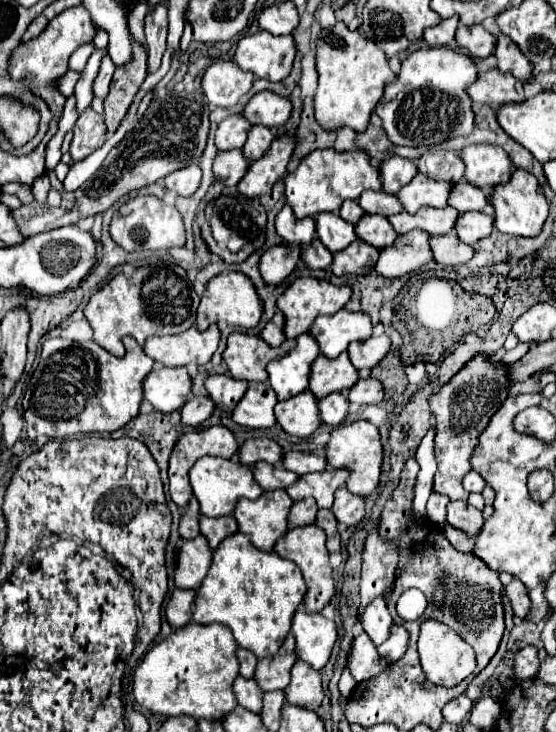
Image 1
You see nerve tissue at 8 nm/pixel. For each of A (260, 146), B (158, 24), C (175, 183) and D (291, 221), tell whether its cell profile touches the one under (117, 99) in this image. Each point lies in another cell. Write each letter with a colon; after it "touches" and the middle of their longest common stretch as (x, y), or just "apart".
A: apart
B: touches (146, 60)
C: apart
D: apart

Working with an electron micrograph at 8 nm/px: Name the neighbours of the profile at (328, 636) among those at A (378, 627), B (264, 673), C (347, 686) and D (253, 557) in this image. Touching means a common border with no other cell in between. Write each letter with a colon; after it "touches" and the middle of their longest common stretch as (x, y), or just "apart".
A: apart
B: touches (295, 645)
C: apart
D: touches (293, 618)

